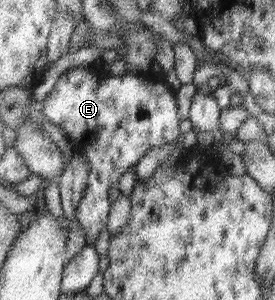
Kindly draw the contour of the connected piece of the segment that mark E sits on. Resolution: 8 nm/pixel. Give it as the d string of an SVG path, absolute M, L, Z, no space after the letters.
M95 63L87 66L75 66L65 72L49 97L43 102L42 112L51 123L61 126L65 130L69 141L73 144L74 152L82 154L88 161L90 171L83 196L76 210L76 218L85 229L88 238L87 244L93 245L97 234L108 226L108 216L112 210L112 204L109 202L111 188L115 188L119 184L121 176L127 170L132 170L132 167L149 150L175 145L181 139L179 124L182 121L182 114L179 113L177 94L175 90L167 86L164 74L134 75L127 71L122 76L111 76L99 63Z

